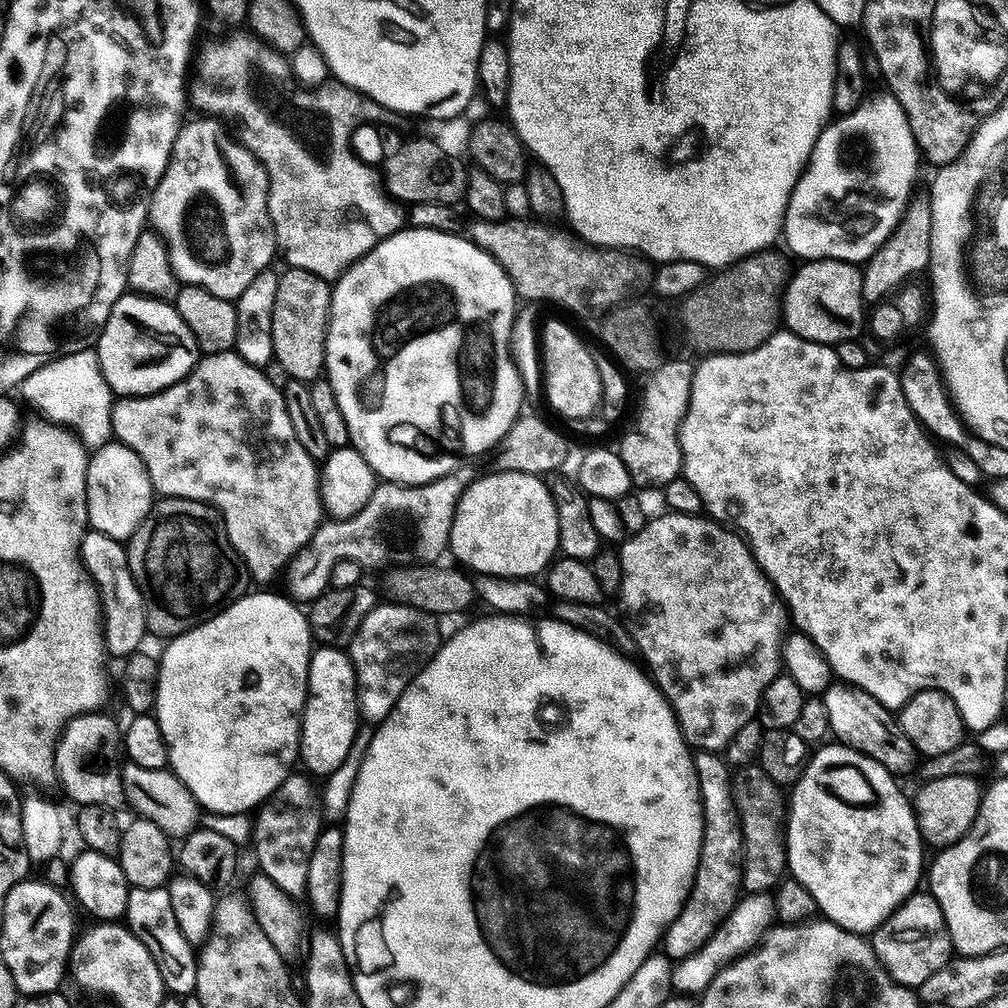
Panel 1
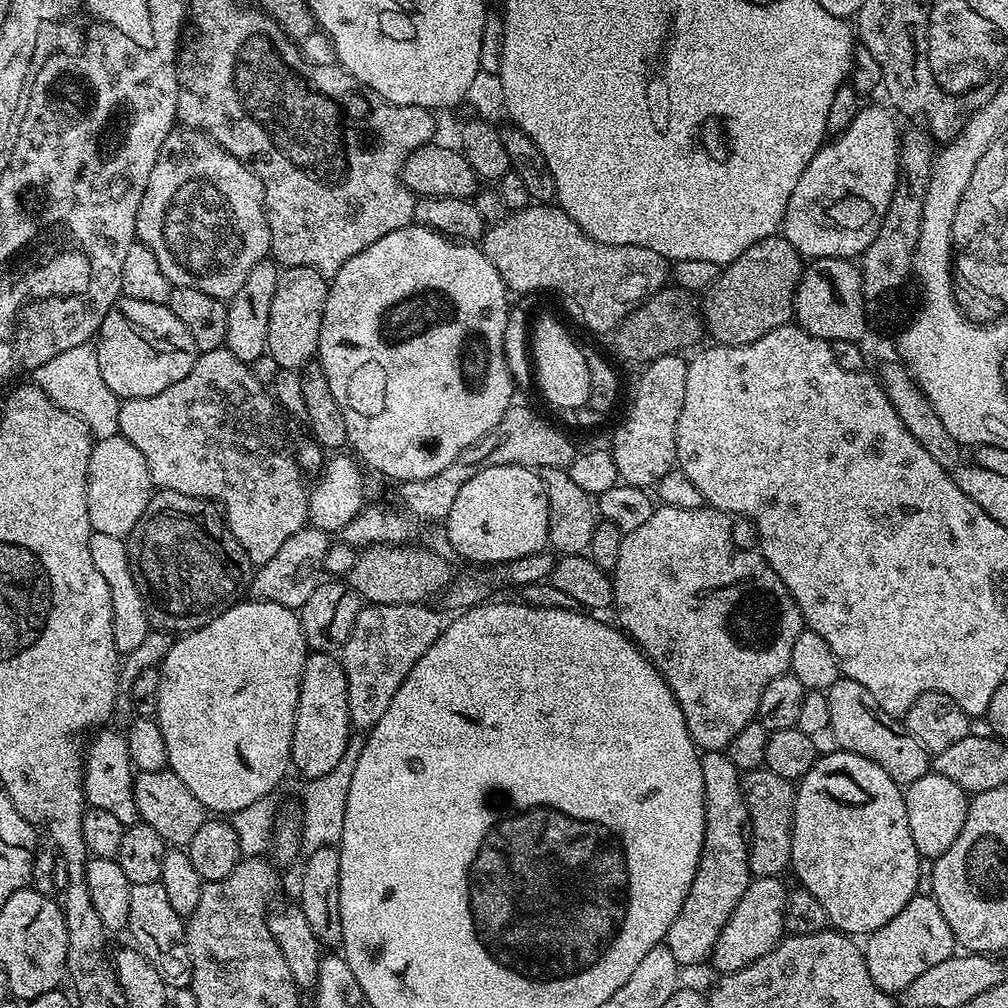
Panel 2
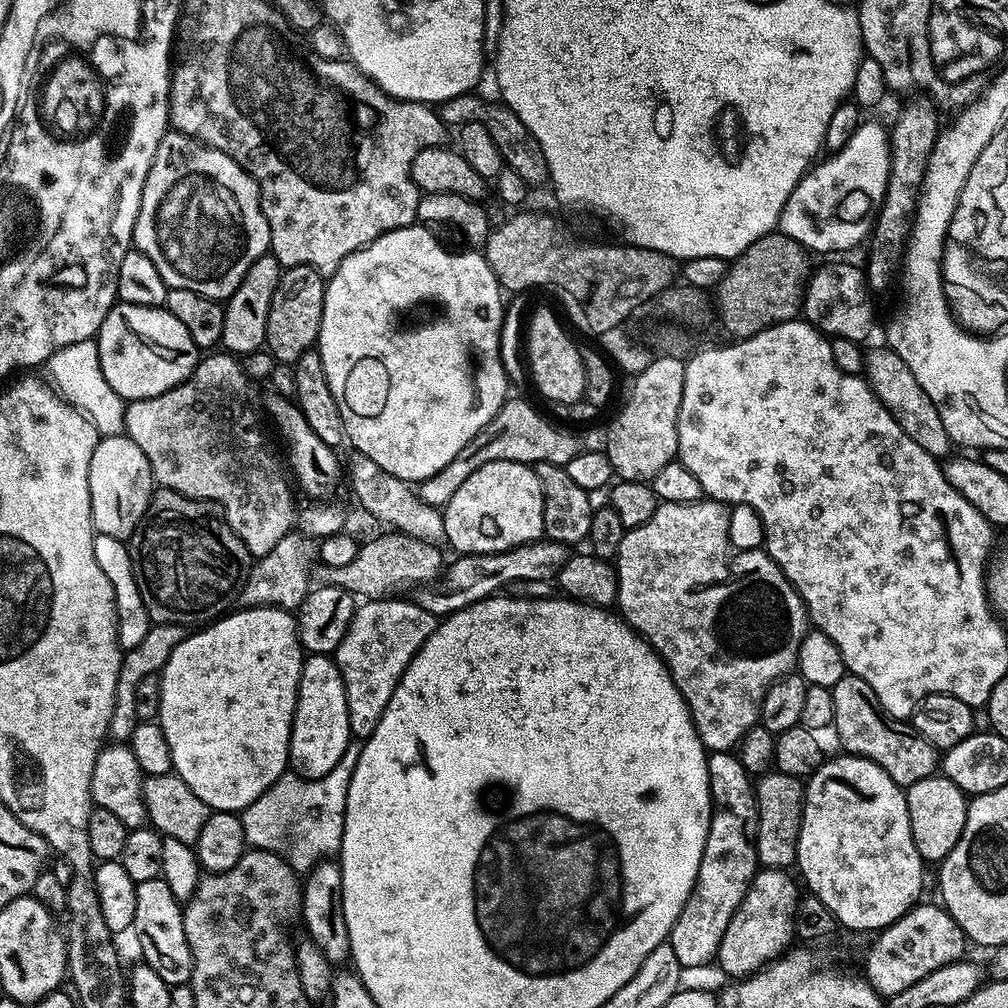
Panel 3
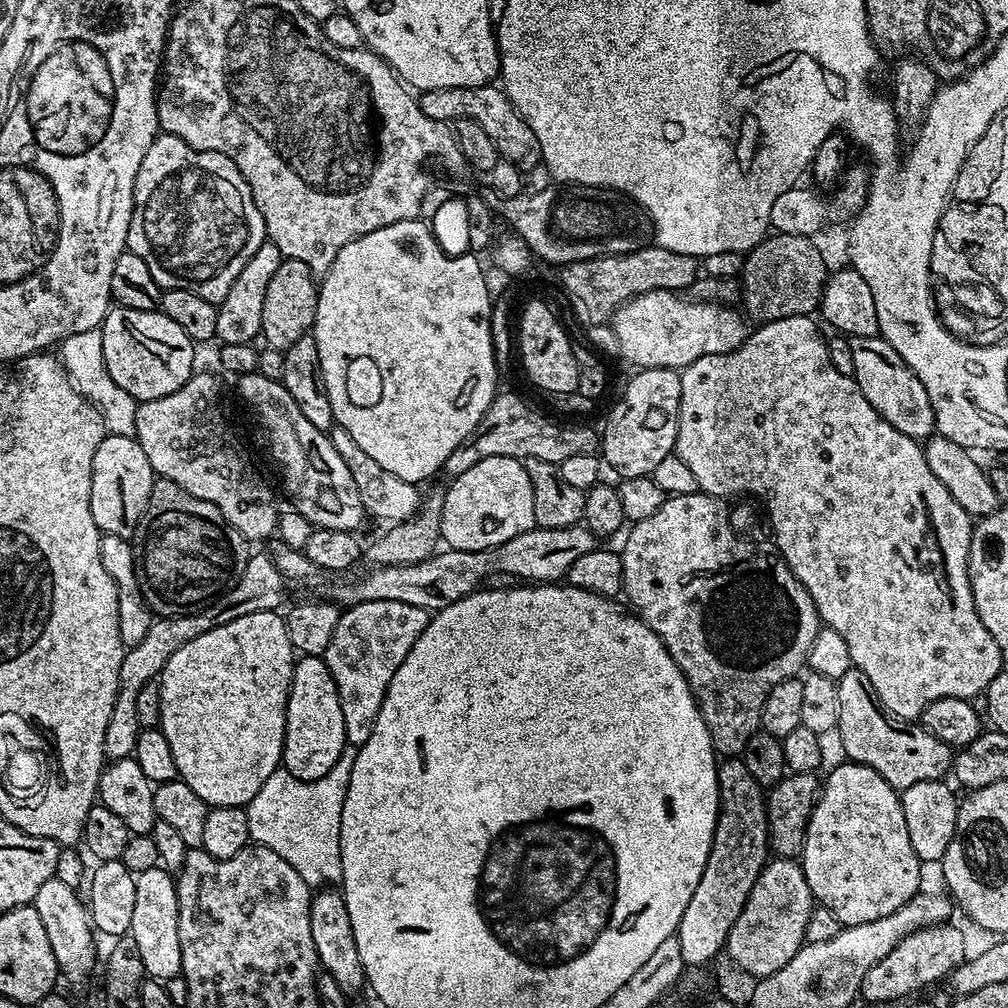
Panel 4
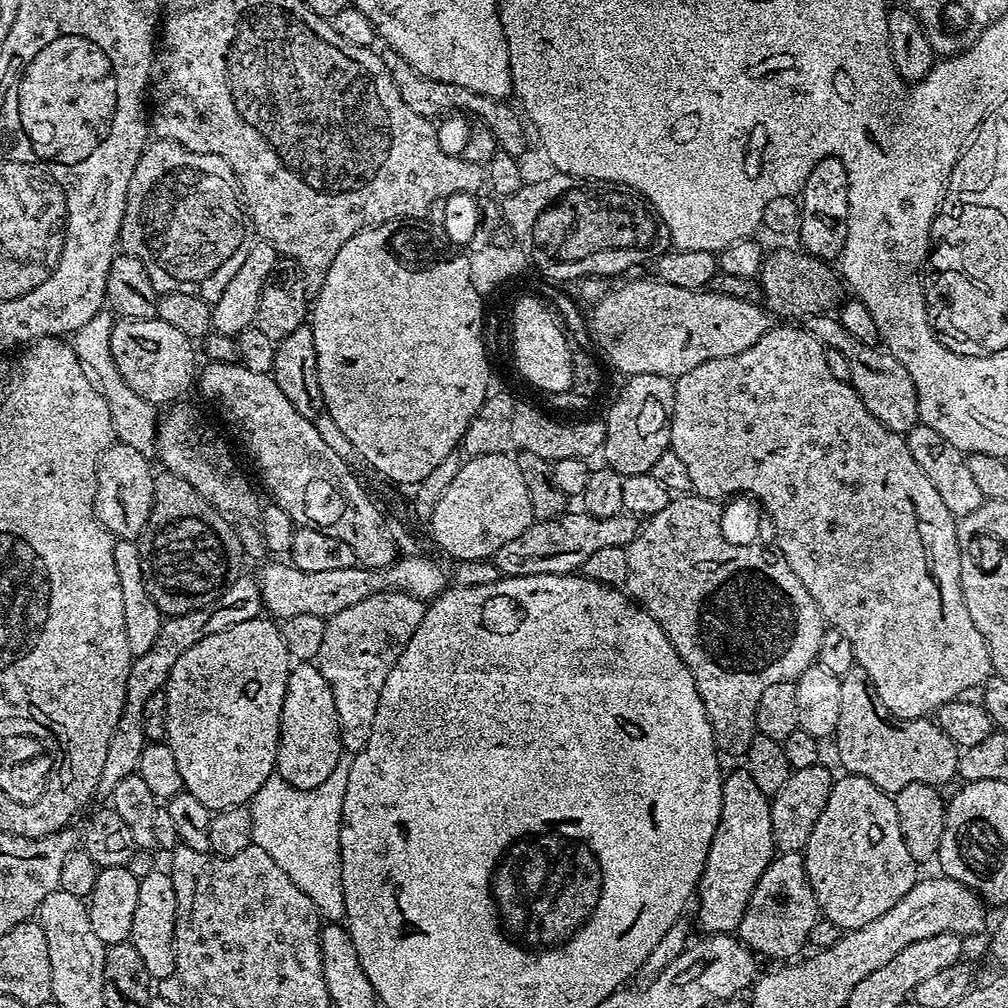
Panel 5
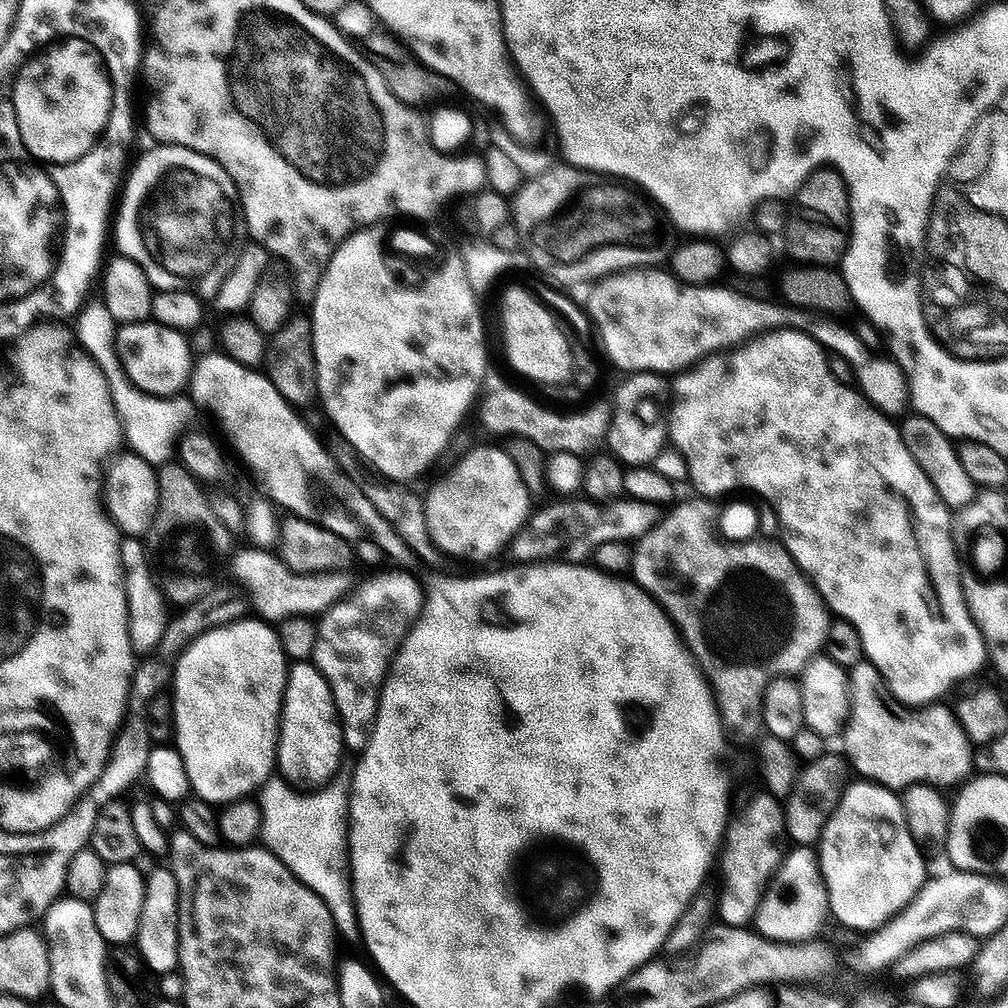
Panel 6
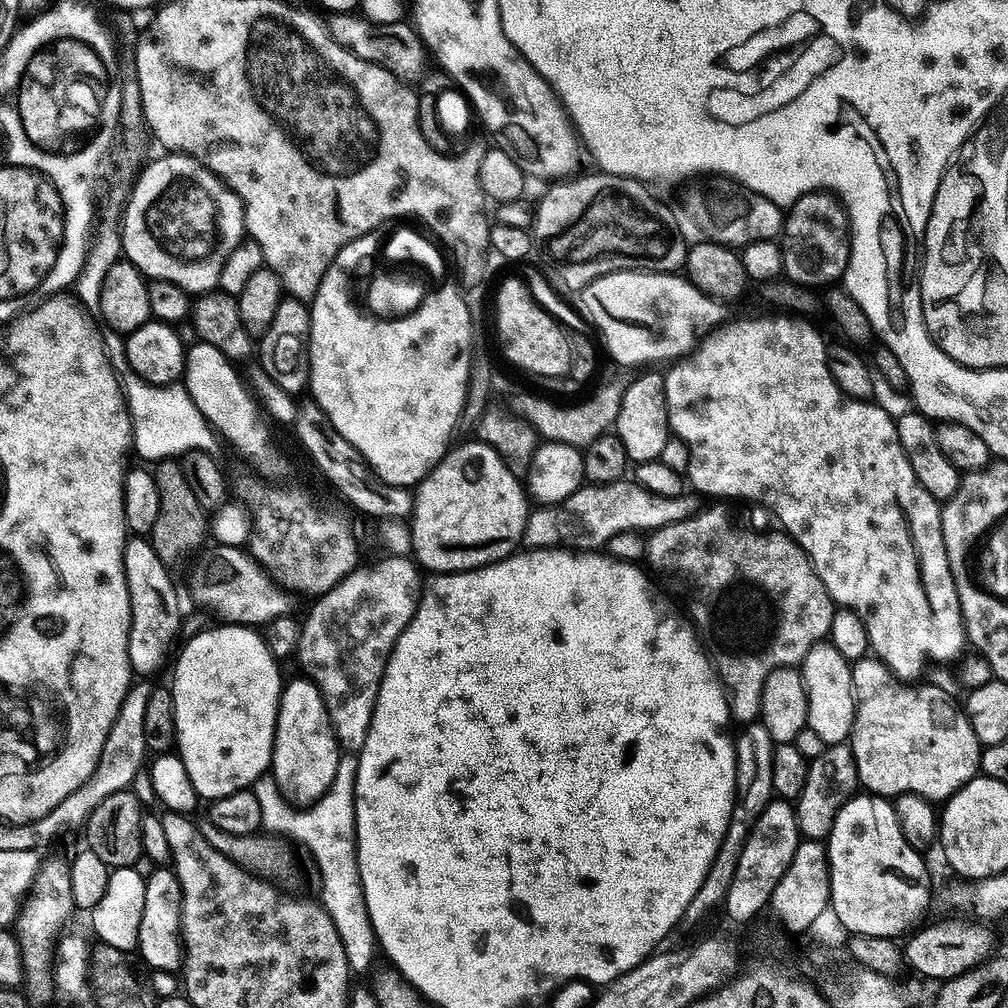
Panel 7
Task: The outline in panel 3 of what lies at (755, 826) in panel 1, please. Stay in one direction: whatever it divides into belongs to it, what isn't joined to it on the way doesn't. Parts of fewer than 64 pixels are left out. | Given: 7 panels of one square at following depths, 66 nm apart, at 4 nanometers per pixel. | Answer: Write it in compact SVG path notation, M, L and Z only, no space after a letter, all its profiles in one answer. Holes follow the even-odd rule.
M771 771L757 779L756 809L758 826L756 827L756 858L765 868L788 870L796 863L796 847L804 809L805 781L798 776Z

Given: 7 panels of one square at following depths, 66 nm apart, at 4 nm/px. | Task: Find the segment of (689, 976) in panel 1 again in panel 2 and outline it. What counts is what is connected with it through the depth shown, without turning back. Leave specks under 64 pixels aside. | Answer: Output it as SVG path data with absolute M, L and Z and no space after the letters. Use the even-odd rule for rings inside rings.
M757 876L749 883L746 894L738 898L734 914L718 934L718 942L712 947L710 964L717 968L717 973L737 972L760 960L766 953L780 943L785 935L784 915L787 910L789 889L784 888L785 881L774 876Z

